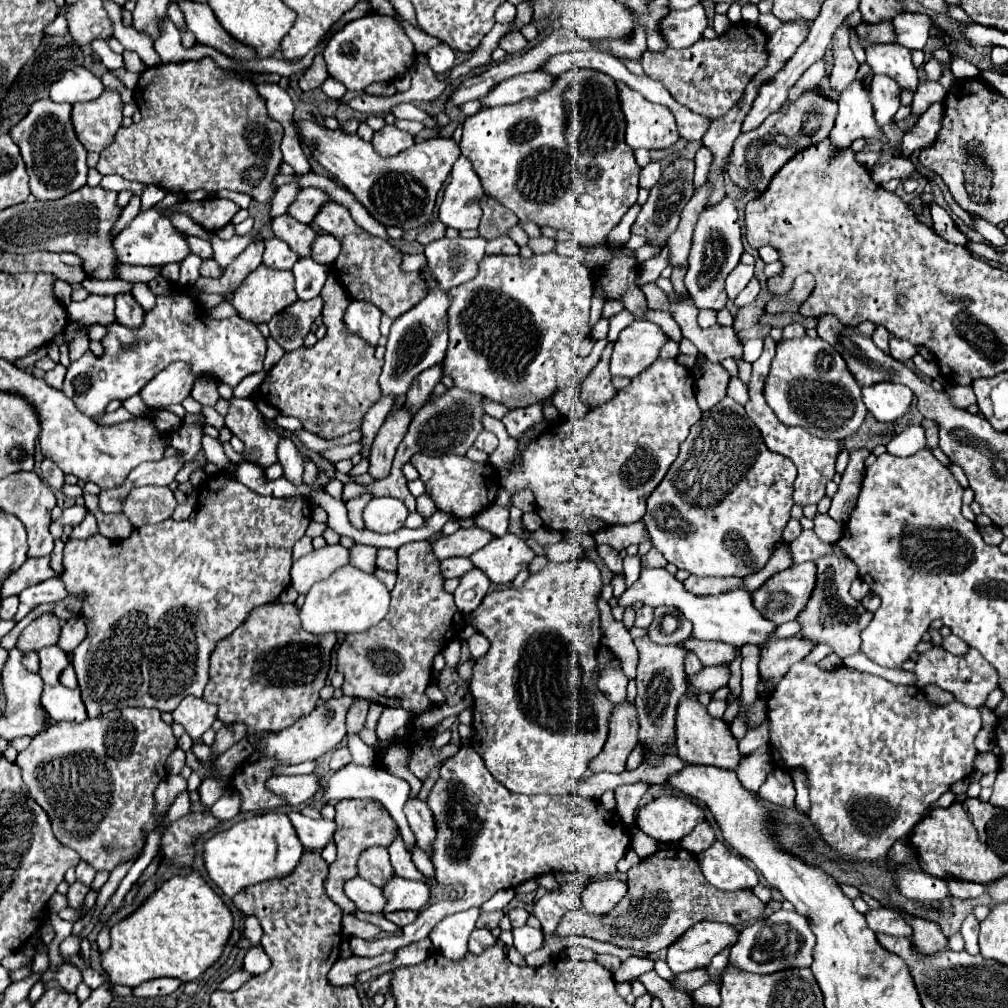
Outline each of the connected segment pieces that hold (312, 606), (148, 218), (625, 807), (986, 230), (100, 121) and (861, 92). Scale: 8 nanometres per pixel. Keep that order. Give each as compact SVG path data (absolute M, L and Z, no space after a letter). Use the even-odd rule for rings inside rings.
M347 564L345 568L333 572L333 576L311 586L305 604L301 606L301 624L311 634L365 632L385 618L389 598L389 590L375 578L375 574L361 572Z
M167 194L151 210L139 212L139 216L113 238L113 252L115 252L117 262L141 264L141 266L163 266L169 262L181 262L189 254L189 246L183 240L183 236L177 232L177 228L173 228L173 224L163 216L165 208L171 208L171 204L177 204L181 200L183 196Z
M637 782L637 784L629 784L629 786L619 786L615 790L617 814L621 816L621 820L627 826L635 824L635 816L637 816L637 810L639 810L639 800L643 798L645 792L647 792L647 784L645 782Z
M971 214L971 220L973 220L973 224L975 224L975 228L987 238L987 242L989 244L995 244L995 248L1001 248L1001 246L1005 246L1005 242L1007 242L1007 238L997 226L993 226L993 224L989 224L987 220L981 220L979 216L973 216Z
M105 88L105 92L91 102L73 104L73 126L77 138L89 152L101 152L113 142L117 128L121 126L123 102L119 92Z
M855 78L853 84L845 92L841 92L841 96L837 98L839 114L829 138L839 150L851 146L851 142L857 138L881 140L883 142L882 155L876 163L876 165L881 165L894 156L881 126L877 126L877 120L873 120L873 106L869 104L869 88L871 84L865 84L865 80Z

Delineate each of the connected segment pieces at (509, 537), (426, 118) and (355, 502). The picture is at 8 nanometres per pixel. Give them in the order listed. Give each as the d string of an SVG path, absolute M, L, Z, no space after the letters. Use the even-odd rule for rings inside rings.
M507 532L501 538L493 538L485 548L473 552L469 560L483 570L493 584L509 584L519 570L535 558L535 552L517 534Z
M397 104L397 106L393 106L393 108L391 108L391 114L393 114L395 118L419 120L419 122L423 122L423 124L425 124L425 128L435 128L435 130L439 130L439 126L431 120L431 116L429 116L429 114L425 114L425 112L421 112L421 110L419 110L419 108L415 108L413 104Z
M363 494L359 498L353 498L349 500L345 506L347 506L347 512L349 512L349 522L357 528L357 530L365 530L365 522L363 522L363 504L367 504L373 496L369 494Z

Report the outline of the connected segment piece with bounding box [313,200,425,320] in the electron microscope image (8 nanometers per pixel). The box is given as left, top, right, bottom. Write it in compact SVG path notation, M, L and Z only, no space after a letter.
M329 200L329 204L325 204L325 208L321 208L321 212L315 216L313 224L323 232L333 234L341 242L341 254L333 262L333 270L349 290L351 298L375 304L383 314L393 320L399 318L403 312L409 312L415 304L423 300L425 282L419 278L419 274L403 272L399 268L401 254L389 242L375 238L363 228L359 228L343 204Z

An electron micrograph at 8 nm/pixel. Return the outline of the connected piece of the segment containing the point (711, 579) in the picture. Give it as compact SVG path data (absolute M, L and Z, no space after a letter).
M689 576L685 582L685 588L693 594L699 596L707 596L707 594L719 594L719 592L727 592L733 588L743 590L743 578L737 576L729 576L729 578L719 578L719 576Z

